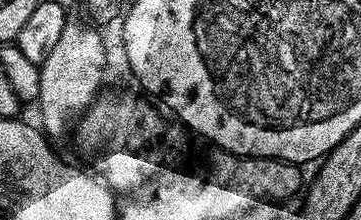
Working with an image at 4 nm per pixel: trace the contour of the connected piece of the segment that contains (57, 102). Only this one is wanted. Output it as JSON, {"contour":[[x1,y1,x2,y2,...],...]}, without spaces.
{"contour":[[69,21,60,40,53,45,49,57,40,64,41,93,37,108,41,115,39,121,48,138,63,136,72,123,94,103,107,69,107,47,94,26]]}

